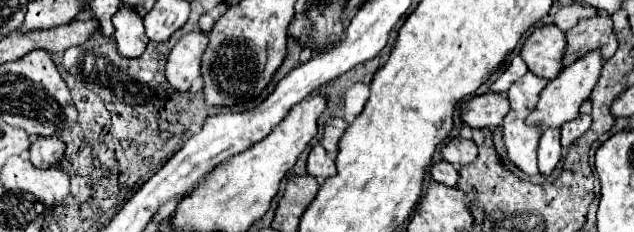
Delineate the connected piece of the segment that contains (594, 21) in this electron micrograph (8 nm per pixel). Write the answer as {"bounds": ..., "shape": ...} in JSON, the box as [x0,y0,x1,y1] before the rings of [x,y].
{"bounds":[564,16,618,66],"shape":[[[608,16],[580,18],[574,28],[566,32],[566,50],[564,50],[564,66],[570,66],[580,56],[600,50],[602,60],[608,60],[616,52],[618,40],[612,30],[612,20]]]}

